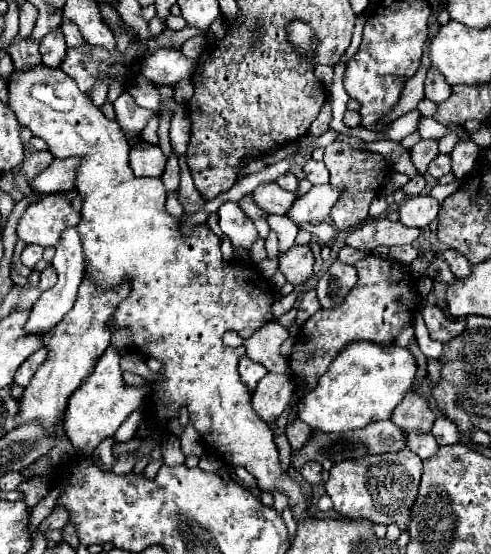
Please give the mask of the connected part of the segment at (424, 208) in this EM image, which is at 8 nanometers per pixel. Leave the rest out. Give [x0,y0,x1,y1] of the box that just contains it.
[400,195,442,227]

